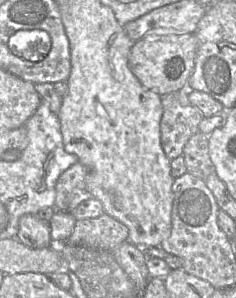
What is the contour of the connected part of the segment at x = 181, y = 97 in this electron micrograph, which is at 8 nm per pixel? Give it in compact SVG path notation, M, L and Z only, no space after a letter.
M187 90L161 95L161 102L161 144L167 157L173 160L183 155L185 144L199 131L204 116L187 100Z

